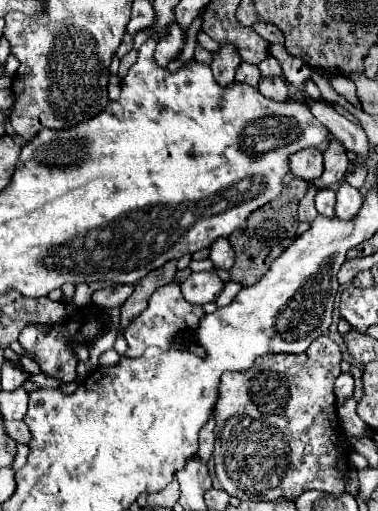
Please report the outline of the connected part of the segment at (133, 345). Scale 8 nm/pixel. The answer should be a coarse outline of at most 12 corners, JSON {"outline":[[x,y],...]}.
{"outline":[[178,283],[156,289],[144,313],[124,331],[124,357],[178,341],[190,353],[206,351],[184,341],[204,317]]}

